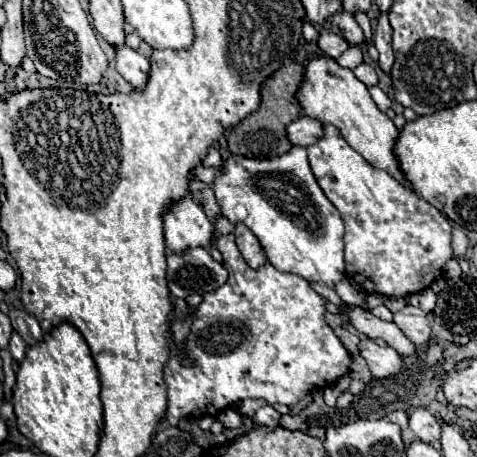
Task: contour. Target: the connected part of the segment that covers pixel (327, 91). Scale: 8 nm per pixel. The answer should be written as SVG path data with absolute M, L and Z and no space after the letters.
M318 56L310 58L304 66L304 78L296 90L296 100L302 108L302 116L320 120L322 124L334 124L342 138L358 152L362 154L372 166L386 170L390 176L394 176L404 186L410 186L400 168L398 160L392 152L392 146L398 138L398 130L392 124L392 120L378 110L374 100L368 94L368 88L354 76L352 70L342 68L334 58L330 56Z

